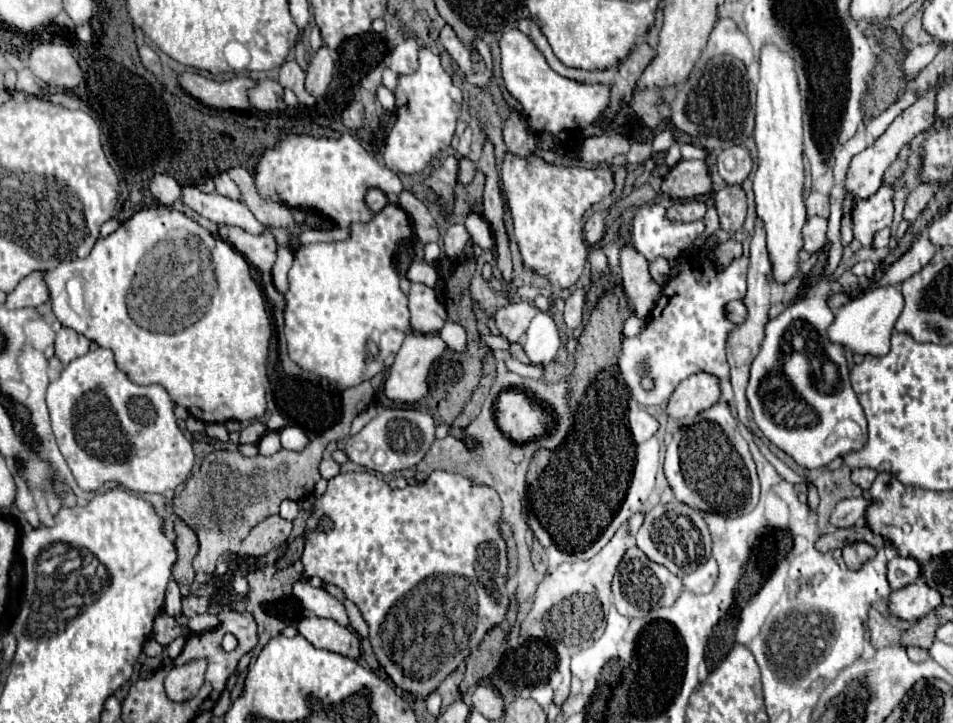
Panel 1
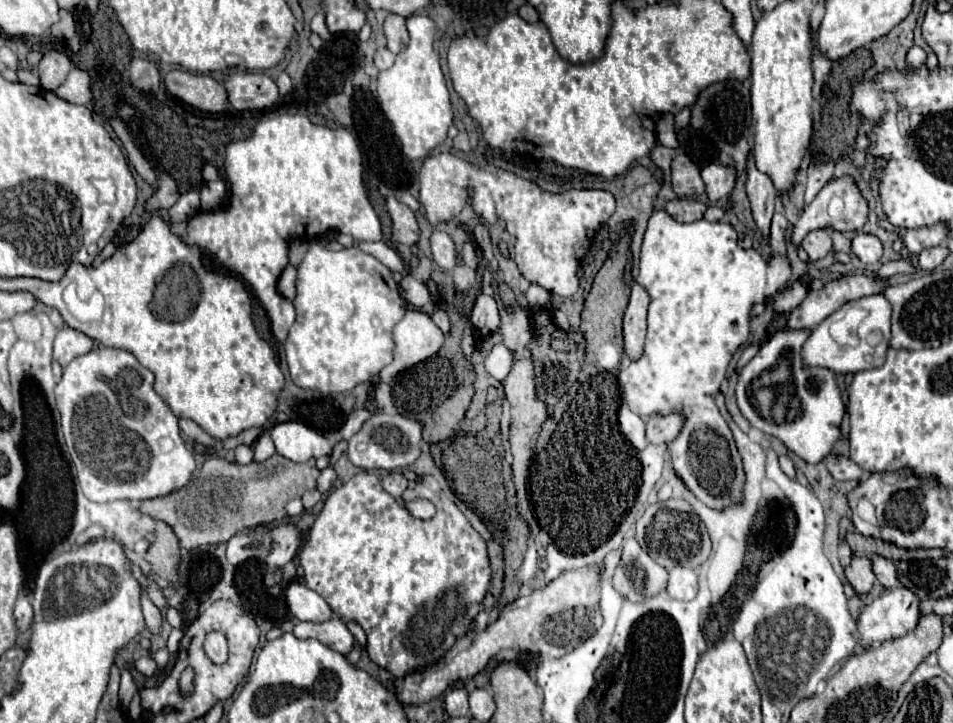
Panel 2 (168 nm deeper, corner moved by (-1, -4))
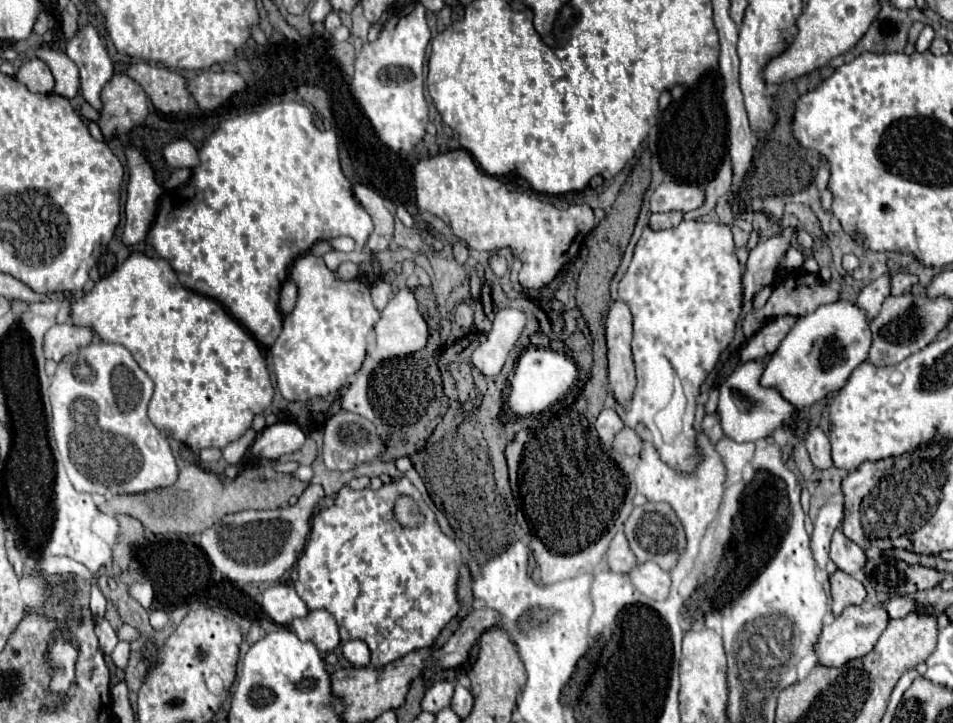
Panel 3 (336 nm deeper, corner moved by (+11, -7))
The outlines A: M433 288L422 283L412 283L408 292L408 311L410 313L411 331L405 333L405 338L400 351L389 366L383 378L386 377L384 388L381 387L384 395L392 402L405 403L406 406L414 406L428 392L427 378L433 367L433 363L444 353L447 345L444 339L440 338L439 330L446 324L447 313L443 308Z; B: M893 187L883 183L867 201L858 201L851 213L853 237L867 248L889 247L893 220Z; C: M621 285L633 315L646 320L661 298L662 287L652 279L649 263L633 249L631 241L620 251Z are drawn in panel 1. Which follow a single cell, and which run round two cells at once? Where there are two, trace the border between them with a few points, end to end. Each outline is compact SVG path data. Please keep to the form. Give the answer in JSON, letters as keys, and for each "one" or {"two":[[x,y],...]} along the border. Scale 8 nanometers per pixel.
{"A":{"two":[[411,331],[418,330],[422,333],[438,333]]},"B":{"two":[[889,227],[880,229],[873,236],[871,247]]},"C":"one"}

